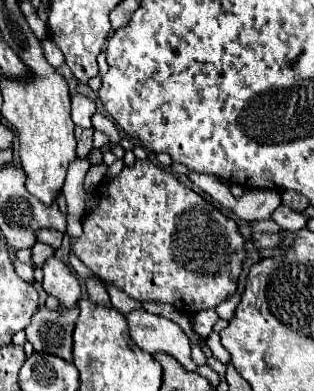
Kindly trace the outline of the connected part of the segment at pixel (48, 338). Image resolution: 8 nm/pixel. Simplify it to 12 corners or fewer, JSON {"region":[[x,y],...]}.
{"region":[[78,305],[38,307],[26,327],[34,351],[72,361]]}

